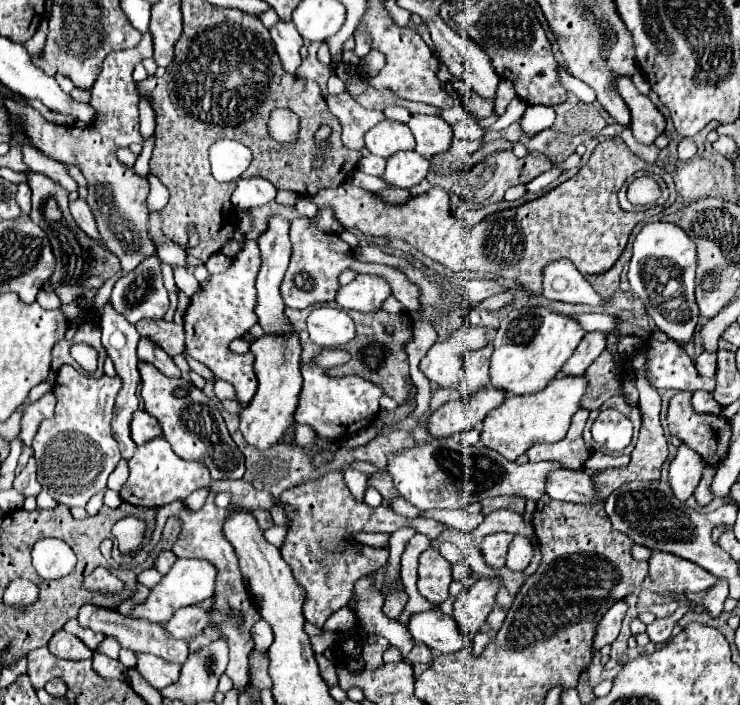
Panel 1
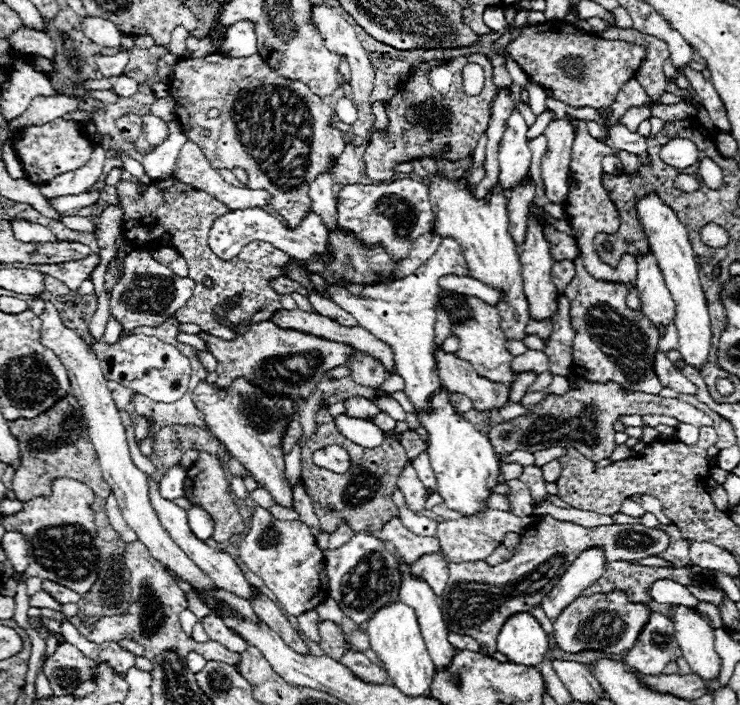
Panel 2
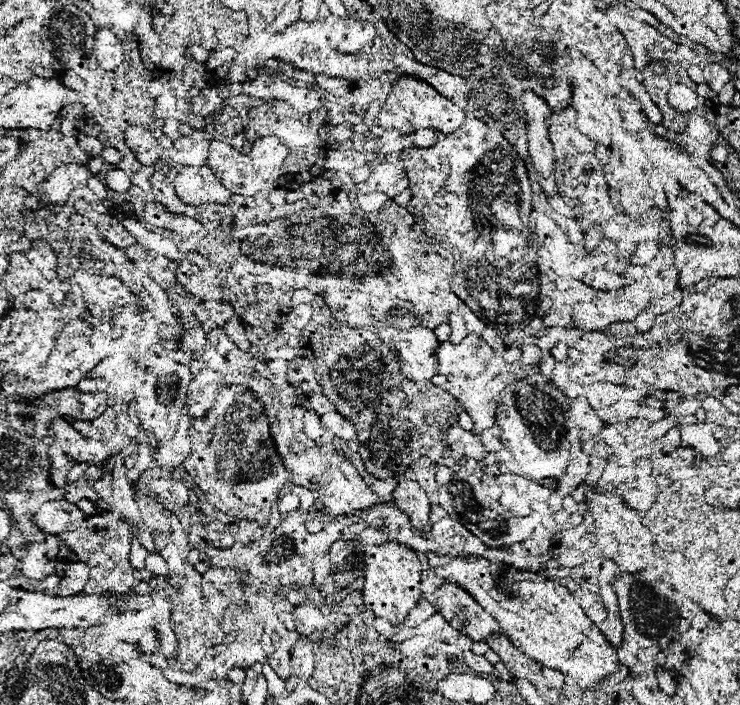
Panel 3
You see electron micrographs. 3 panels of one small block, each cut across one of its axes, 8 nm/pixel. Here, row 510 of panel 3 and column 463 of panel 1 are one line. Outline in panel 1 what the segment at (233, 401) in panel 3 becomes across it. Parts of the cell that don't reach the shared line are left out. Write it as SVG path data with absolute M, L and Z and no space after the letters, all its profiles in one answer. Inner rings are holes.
M600 142L594 148L590 160L578 170L574 178L562 182L532 202L512 210L496 212L476 226L468 226L450 214L450 200L444 188L432 188L402 206L384 204L376 194L352 184L320 190L308 200L312 200L316 206L332 204L336 218L346 230L358 228L368 236L400 238L454 272L480 272L514 280L524 290L538 296L542 294L542 272L546 264L566 258L584 276L602 274L610 270L620 258L636 224L674 204L676 190L672 178L668 176L666 186L670 190L670 198L664 206L638 214L624 212L618 206L618 190L622 188L624 180L636 170L644 168L648 168L648 164L632 154L624 142Z

